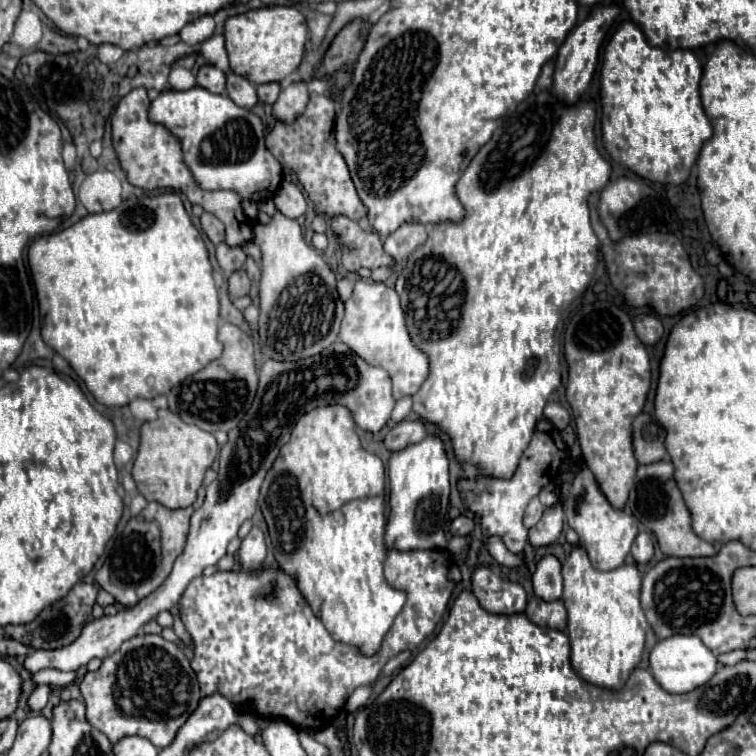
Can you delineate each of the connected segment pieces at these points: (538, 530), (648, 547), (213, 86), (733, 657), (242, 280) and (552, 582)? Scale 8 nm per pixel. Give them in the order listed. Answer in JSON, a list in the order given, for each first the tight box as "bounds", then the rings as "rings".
[{"bounds":[529,503,563,549],"rings":[[[557,503],[543,513],[543,519],[535,527],[529,529],[529,543],[535,549],[551,545],[561,535],[561,529],[563,529],[563,509],[561,503]]]},{"bounds":[631,531,653,563],"rings":[[[641,531],[631,547],[631,555],[637,563],[647,563],[653,557],[653,539],[647,531]]]},{"bounds":[197,65,225,93],"rings":[[[203,65],[197,73],[197,85],[215,93],[225,93],[225,73],[215,65]]]},{"bounds":[717,649,745,665],"rings":[[[741,649],[723,653],[723,655],[717,655],[717,661],[719,661],[721,665],[735,665],[735,663],[739,663],[739,661],[743,661],[743,659],[745,659],[745,651],[741,651]]]},{"bounds":[229,269,251,299],"rings":[[[239,269],[239,271],[231,273],[231,277],[229,277],[229,295],[231,295],[231,299],[247,295],[249,287],[251,287],[251,281],[249,281],[245,269]]]},{"bounds":[533,555,563,601],"rings":[[[547,555],[537,563],[537,571],[533,573],[533,591],[543,601],[557,601],[561,597],[563,579],[557,557]]]}]

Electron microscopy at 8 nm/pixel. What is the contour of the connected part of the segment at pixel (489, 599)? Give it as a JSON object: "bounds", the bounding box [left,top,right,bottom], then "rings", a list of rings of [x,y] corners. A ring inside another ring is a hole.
{"bounds":[471,567,527,613],"rings":[[[477,567],[471,577],[471,591],[479,599],[481,607],[491,613],[523,613],[527,605],[527,593],[519,583],[505,581],[487,567]]]}

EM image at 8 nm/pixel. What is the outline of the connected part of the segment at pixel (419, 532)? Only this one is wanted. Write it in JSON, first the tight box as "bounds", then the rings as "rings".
{"bounds":[385,435,449,549],"rings":[[[429,435],[415,445],[407,445],[389,457],[389,521],[385,533],[387,549],[445,549],[443,531],[449,511],[449,459],[439,435]]]}

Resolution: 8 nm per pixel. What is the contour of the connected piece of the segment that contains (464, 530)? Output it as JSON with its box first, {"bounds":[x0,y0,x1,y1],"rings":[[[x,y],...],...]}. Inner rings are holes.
{"bounds":[451,515,473,535],"rings":[[[459,515],[457,519],[453,519],[451,523],[451,535],[469,535],[473,531],[473,519]]]}

